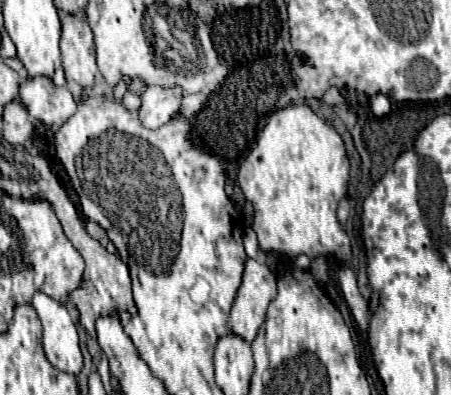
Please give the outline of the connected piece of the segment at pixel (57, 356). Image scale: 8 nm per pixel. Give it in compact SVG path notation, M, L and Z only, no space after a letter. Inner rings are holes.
M37 292L31 306L37 310L43 322L43 348L47 360L61 372L77 376L83 368L83 356L79 348L79 334L69 310L63 302Z

